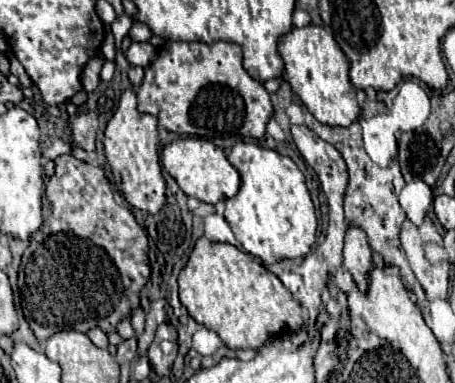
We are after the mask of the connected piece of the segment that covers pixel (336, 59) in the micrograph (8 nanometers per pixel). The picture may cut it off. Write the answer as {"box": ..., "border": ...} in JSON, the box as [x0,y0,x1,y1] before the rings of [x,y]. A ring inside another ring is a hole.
{"box":[279,26,361,126],"border":[[[323,26],[293,28],[279,40],[279,52],[285,62],[287,82],[301,98],[305,108],[325,126],[349,126],[359,120],[361,104],[355,96],[355,86],[349,82],[349,60]]]}

